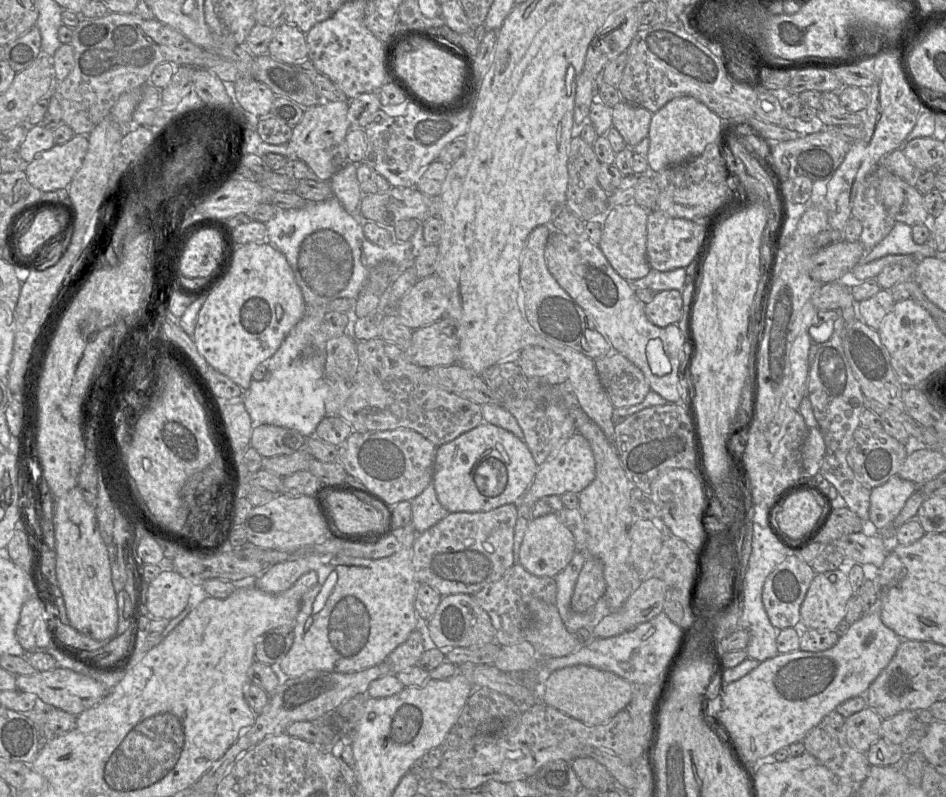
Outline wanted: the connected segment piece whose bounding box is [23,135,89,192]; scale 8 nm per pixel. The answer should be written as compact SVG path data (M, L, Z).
M74 135L70 141L55 144L31 162L24 163L30 184L41 192L67 188L82 165L88 145L88 135Z

